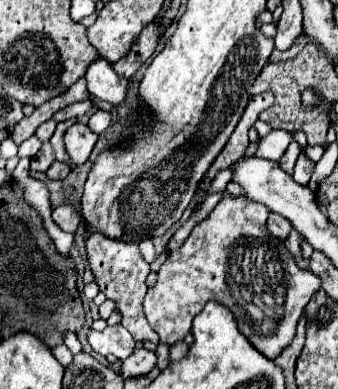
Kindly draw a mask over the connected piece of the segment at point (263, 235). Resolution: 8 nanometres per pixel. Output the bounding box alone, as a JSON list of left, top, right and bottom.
[143,197,321,359]

